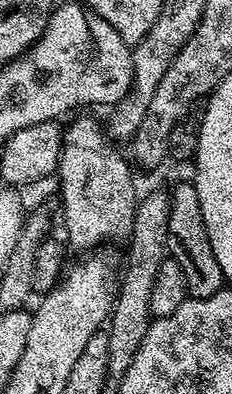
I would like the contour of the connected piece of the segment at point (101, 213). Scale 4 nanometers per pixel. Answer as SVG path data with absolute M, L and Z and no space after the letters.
M79 116L71 125L63 128L63 149L59 155L57 181L59 192L63 195L63 228L67 231L66 243L80 248L80 253L87 254L98 244L107 244L110 240L122 241L130 237L133 218L135 217L135 180L131 177L132 165L128 157L118 152L116 145L109 139L104 125L91 116Z

